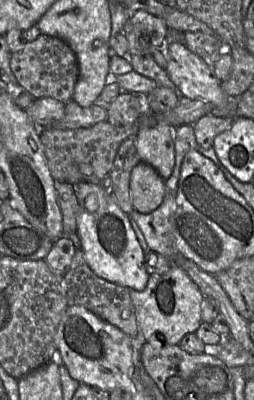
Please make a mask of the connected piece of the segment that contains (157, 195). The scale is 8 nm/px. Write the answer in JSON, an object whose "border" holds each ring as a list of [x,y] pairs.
{"border":[[[140,162],[131,171],[130,193],[135,210],[148,214],[156,210],[165,197],[165,180],[150,164]]]}

